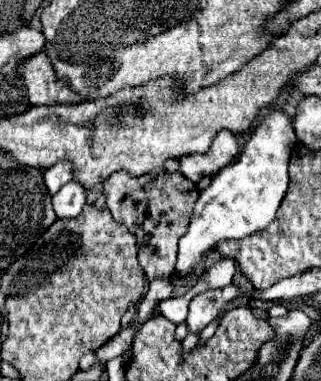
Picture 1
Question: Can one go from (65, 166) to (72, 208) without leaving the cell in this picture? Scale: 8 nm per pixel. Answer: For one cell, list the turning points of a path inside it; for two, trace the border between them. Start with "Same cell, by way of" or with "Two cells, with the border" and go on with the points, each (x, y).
Two cells, with the border (53, 196), (64, 185), (66, 185), (66, 183), (69, 183), (73, 180)

